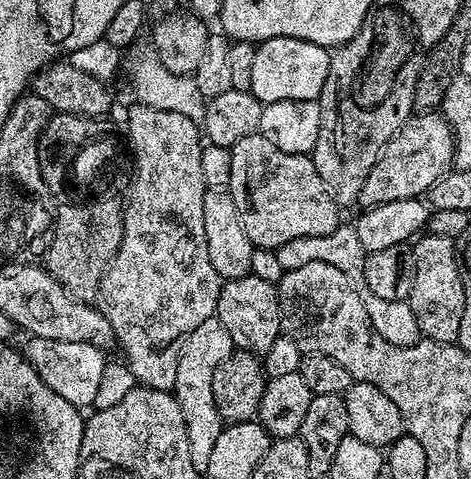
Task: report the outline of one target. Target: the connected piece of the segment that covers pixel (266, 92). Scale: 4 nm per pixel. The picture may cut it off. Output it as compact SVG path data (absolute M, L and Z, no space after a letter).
M272 37L256 46L250 91L265 104L278 100L317 101L329 75L330 58L331 53L325 46L296 37Z

